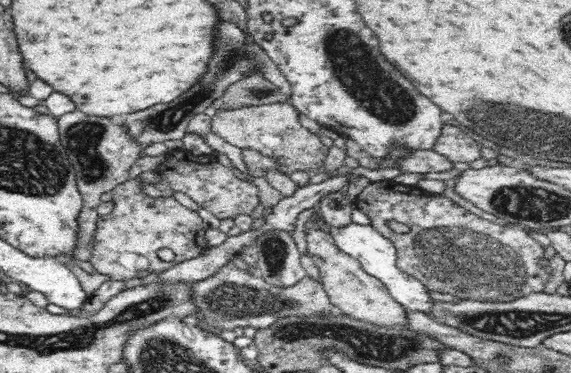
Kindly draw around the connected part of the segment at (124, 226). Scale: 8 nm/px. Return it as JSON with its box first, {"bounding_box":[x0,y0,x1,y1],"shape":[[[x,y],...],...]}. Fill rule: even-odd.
{"bounding_box":[92,174,218,281],"shape":[[[140,174],[134,179],[129,179],[112,188],[110,195],[113,197],[113,208],[110,213],[99,216],[92,243],[92,264],[94,269],[106,279],[112,281],[128,281],[128,279],[142,279],[152,273],[164,273],[175,265],[191,259],[209,254],[218,246],[208,247],[206,230],[208,223],[200,217],[198,212],[184,207],[172,194],[162,197],[150,197],[144,193],[144,187],[148,181],[144,181]],[[162,247],[169,247],[175,252],[175,260],[165,262],[157,256],[157,251]],[[136,253],[149,259],[149,268],[133,271],[126,269],[126,261],[120,261],[120,257],[126,257]]]}

